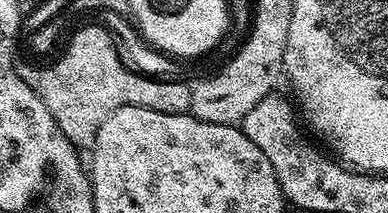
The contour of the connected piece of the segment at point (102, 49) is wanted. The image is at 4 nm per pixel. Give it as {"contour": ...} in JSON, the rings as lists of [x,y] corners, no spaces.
{"contour":[[[99,23],[82,26],[69,39],[64,54],[53,65],[39,69],[38,66],[20,59],[16,62],[16,70],[20,78],[36,92],[38,99],[46,103],[46,111],[54,115],[54,123],[62,127],[62,135],[66,135],[66,139],[70,139],[70,143],[80,151],[91,150],[102,123],[106,123],[108,116],[122,107],[146,107],[150,111],[162,111],[166,115],[187,113],[192,107],[192,85],[189,82],[168,81],[172,79],[165,79],[160,75],[137,73],[118,55],[111,33]]]}

